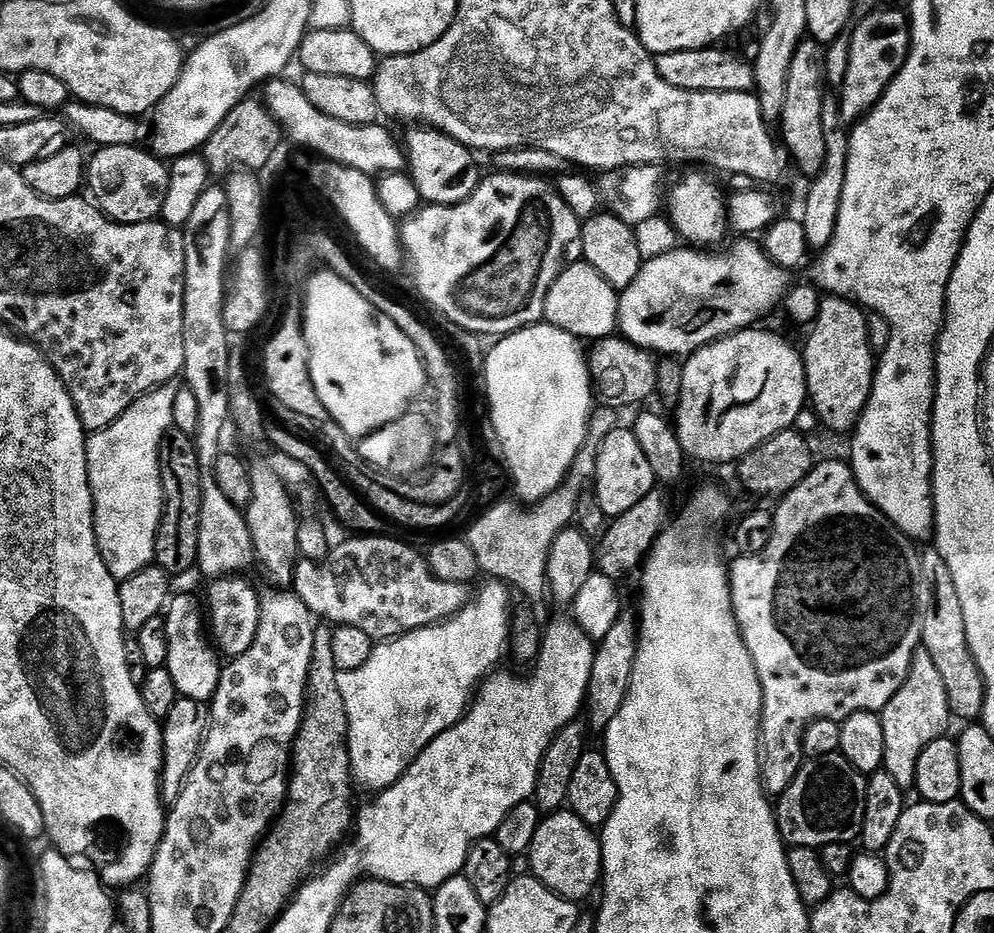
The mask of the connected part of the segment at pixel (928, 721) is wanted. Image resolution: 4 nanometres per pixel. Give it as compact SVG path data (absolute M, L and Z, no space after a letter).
M924 647L919 648L914 654L912 665L908 671L906 682L886 702L884 711L879 713L882 724L882 732L885 734L885 756L883 771L888 771L888 776L897 788L912 790L916 787L916 775L918 774L918 762L922 752L935 739L943 737L949 730L948 699L946 698L946 686L942 686L942 674L938 674L938 666L934 666L934 658Z

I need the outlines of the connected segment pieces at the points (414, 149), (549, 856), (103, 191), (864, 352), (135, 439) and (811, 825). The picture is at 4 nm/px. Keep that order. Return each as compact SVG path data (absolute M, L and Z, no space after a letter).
M416 126L406 140L406 168L412 177L412 181L418 186L418 192L425 205L433 204L461 204L474 190L478 190L482 179L480 164L476 161L477 153L468 148L462 142L450 138L445 132L438 132L427 126Z
M570 810L549 812L541 819L538 834L526 854L531 875L564 900L581 902L592 891L597 891L604 871L604 852L600 849L601 837L582 818Z
M110 146L100 148L97 156L87 161L86 164L86 188L97 208L105 216L116 220L119 224L145 224L157 219L162 210L162 202L166 202L166 190L168 189L169 165L161 157L145 150L140 146Z
M825 295L820 302L820 313L816 323L811 325L808 341L802 344L804 373L808 383L808 400L816 416L832 432L851 433L860 421L860 416L868 404L872 393L872 383L876 380L877 357L868 345L866 312L859 304L842 296Z
M175 383L154 388L138 398L110 426L87 437L88 485L92 491L92 507L96 517L96 541L98 550L106 562L106 570L117 582L138 574L153 563L156 555L156 531L164 516L164 487L160 481L160 443L166 433L174 427L174 398L180 388Z
M839 751L816 760L805 759L794 782L790 782L788 789L774 804L776 825L785 845L819 850L831 844L852 844L859 841L862 818L866 818L866 790L869 786L869 777L852 766Z

